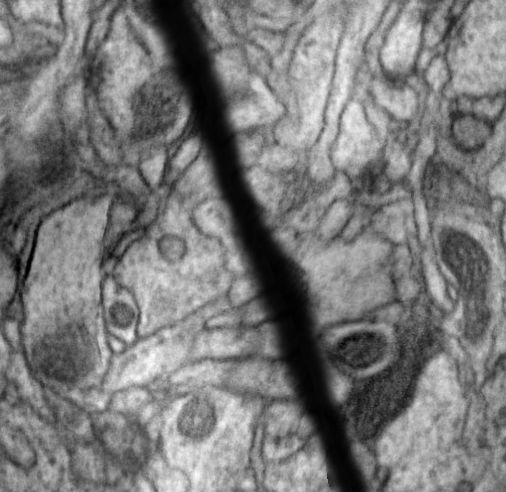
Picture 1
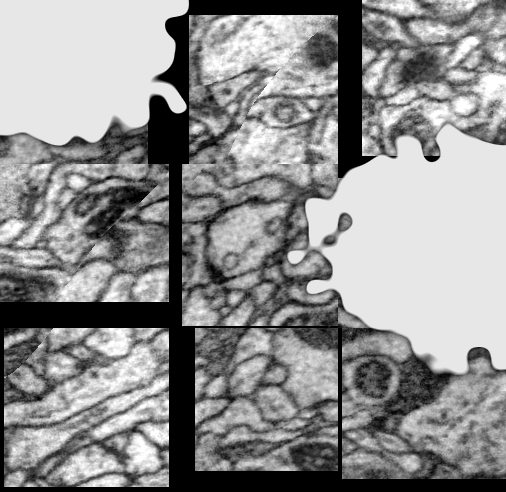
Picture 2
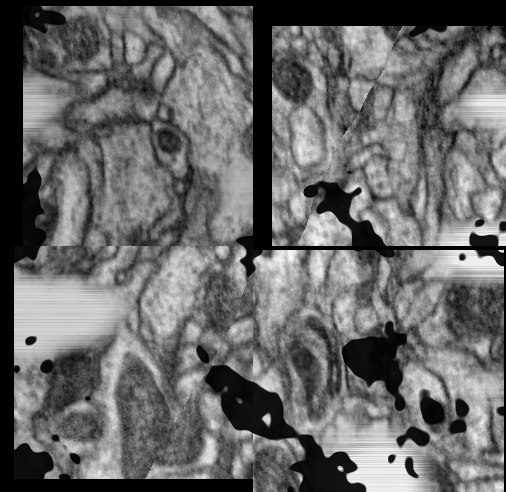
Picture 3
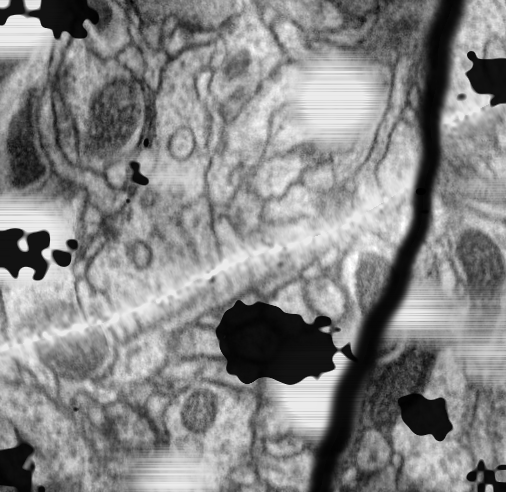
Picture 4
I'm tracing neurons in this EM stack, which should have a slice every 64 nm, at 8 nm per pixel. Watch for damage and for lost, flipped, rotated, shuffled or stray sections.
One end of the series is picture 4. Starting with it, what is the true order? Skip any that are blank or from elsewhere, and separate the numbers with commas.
4, 1, 2, 3

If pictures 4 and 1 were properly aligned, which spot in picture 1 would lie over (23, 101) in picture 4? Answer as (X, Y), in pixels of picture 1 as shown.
(52, 98)

